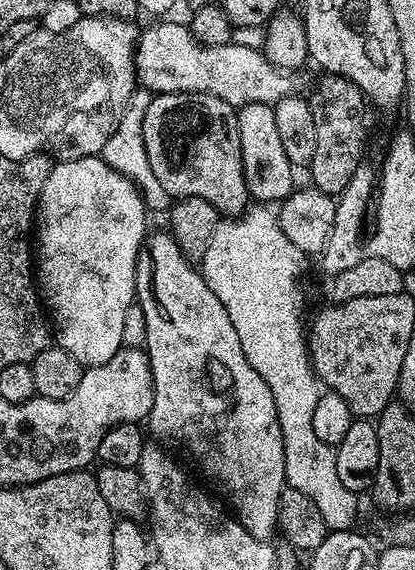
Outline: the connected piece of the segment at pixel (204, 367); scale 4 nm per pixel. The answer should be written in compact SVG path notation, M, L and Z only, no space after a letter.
M168 232L146 233L135 264L135 280L135 302L143 308L143 316L147 320L147 340L143 349L149 355L153 377L153 403L147 426L153 429L155 437L162 438L157 439L162 443L178 442L197 461L198 468L221 489L237 522L243 524L255 540L269 542L272 534L276 535L279 530L279 500L287 485L283 432L279 428L271 390L263 384L263 376L247 364L247 356L243 356L243 348L239 344L242 331L231 324L227 308L219 304L219 296L211 292L204 274L194 263L186 260L179 244L175 244Z

